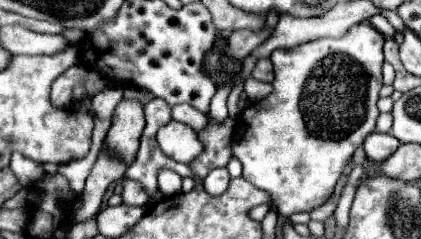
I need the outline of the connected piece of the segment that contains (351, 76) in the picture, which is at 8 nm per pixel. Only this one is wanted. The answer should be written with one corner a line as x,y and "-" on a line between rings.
356,24
352,26
342,38
322,38
322,40
316,40
316,42
308,42
308,44
302,44
302,46
296,46
292,50
276,50
272,52
270,60
274,64
274,90
270,96
266,96
264,100
260,102
252,102
250,106
246,106
246,110
240,114
238,118
238,126
236,126
236,134
232,136
232,142
230,142
230,148
232,148
232,156
238,158
242,162
242,168
244,168
244,178
254,184
256,188
268,192
270,196
278,196
280,198
272,198
276,200
276,208
278,208
278,214
282,214
284,218
288,218
290,214
294,212
312,212
314,208
322,206
332,194
334,194
334,186
342,174
342,168
344,164
348,162
348,158
354,154
354,150
364,142
364,138
376,128
376,118
378,118
378,108
376,108
376,102
378,102
378,92
382,88
382,64
384,64
384,54
382,54
382,44
384,44
384,36
370,24

